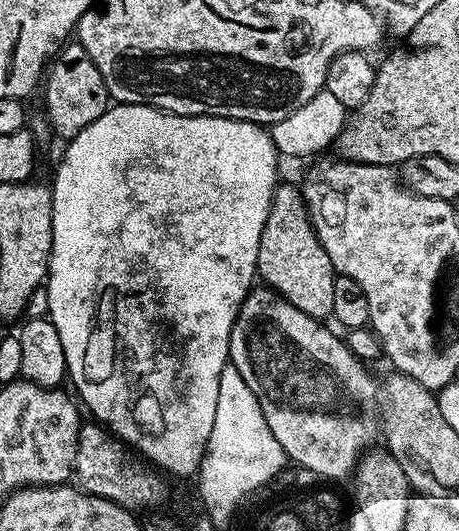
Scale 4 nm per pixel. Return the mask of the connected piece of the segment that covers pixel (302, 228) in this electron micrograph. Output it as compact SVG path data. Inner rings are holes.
M286 182L280 183L276 187L275 197L271 199L265 230L261 230L261 242L257 250L258 279L278 296L284 296L290 304L297 306L297 310L309 314L314 320L322 321L330 317L333 310L333 286L336 275L333 262L329 262L329 254L325 254L325 246L321 246L315 228L311 225L311 215L307 212L302 191L296 185L294 188Z

